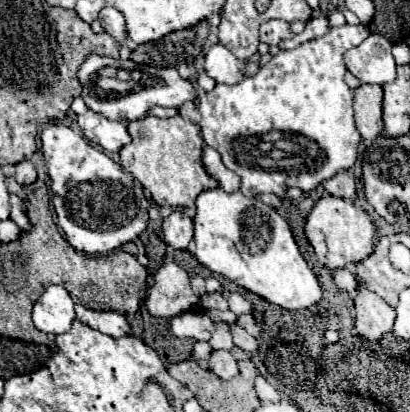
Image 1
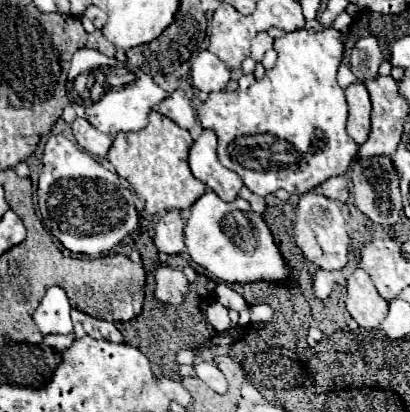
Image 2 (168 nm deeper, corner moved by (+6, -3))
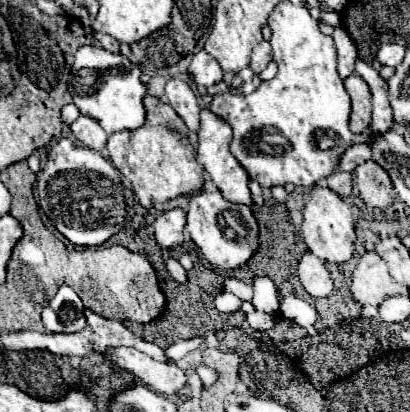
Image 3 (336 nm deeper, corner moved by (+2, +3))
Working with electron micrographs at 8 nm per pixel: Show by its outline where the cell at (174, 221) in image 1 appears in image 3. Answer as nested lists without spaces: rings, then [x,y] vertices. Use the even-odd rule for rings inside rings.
[[[172,208],[164,214],[160,214],[154,222],[156,242],[162,248],[180,246],[184,242],[184,226],[186,226],[186,214],[180,208]]]

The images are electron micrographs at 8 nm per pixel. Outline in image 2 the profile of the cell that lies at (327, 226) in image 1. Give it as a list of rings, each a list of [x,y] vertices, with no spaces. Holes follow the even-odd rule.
[[[308,192],[298,202],[298,212],[294,220],[294,238],[298,248],[302,250],[304,258],[314,262],[322,270],[342,270],[348,262],[348,248],[350,236],[346,230],[344,214],[336,200],[326,198],[318,192]]]

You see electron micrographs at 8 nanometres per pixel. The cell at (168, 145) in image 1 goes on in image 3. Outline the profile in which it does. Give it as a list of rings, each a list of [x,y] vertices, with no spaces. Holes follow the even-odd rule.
[[[144,96],[144,108],[144,126],[130,132],[112,134],[106,148],[112,164],[132,184],[138,202],[144,208],[152,208],[156,202],[168,202],[176,196],[200,190],[204,184],[204,168],[196,160],[194,140],[198,140],[198,136],[184,124],[174,108],[170,104],[164,104],[156,96]]]

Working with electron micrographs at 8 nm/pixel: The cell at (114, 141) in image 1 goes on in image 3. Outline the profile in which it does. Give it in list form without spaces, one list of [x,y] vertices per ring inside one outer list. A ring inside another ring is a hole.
[[[78,116],[78,120],[70,124],[70,130],[90,150],[100,152],[106,146],[108,134],[100,128],[100,124],[96,120],[92,120],[88,116]]]

